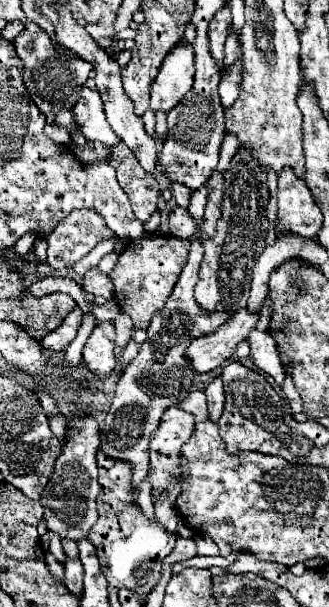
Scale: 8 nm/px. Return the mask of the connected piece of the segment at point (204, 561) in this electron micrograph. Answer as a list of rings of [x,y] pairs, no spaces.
[[[240,552],[230,554],[226,558],[222,558],[222,556],[196,556],[196,558],[192,558],[192,560],[184,562],[184,564],[174,564],[174,572],[180,572],[184,568],[212,568],[212,566],[226,568],[228,564],[232,564],[236,560],[236,556],[240,556]]]

